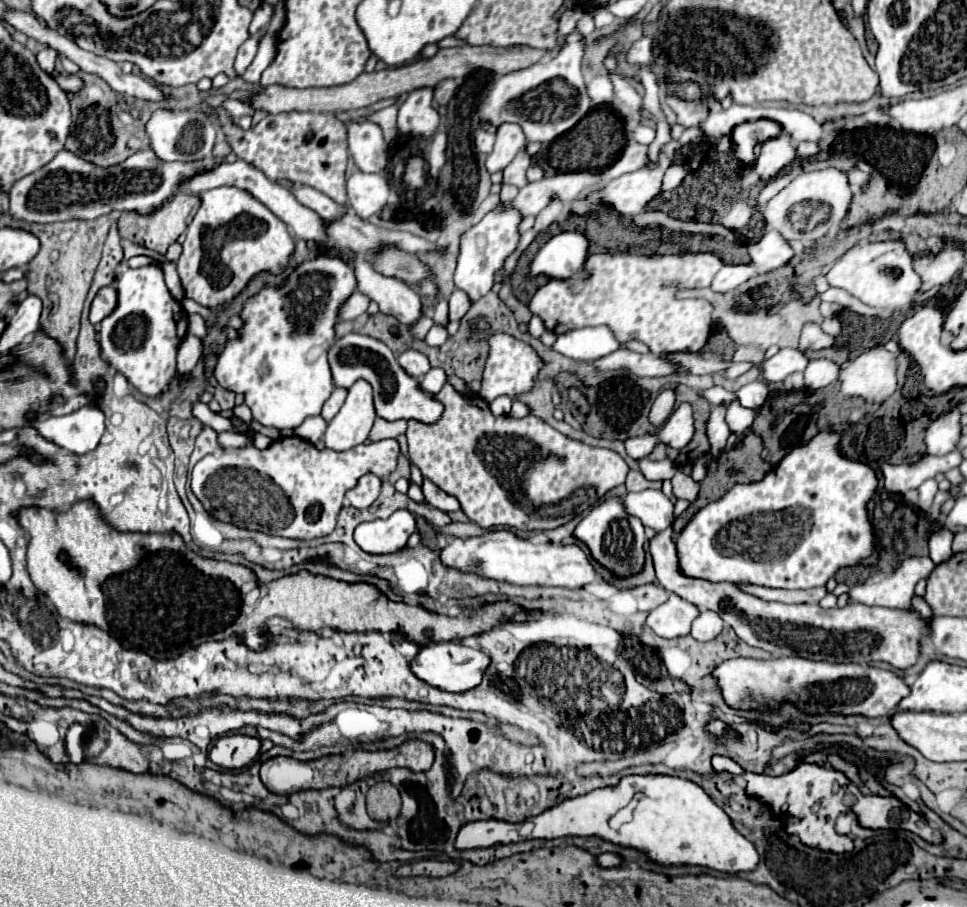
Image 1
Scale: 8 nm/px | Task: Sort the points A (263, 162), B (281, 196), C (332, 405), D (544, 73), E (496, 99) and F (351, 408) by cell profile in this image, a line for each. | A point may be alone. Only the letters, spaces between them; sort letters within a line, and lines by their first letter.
A
B
C
D E
F

